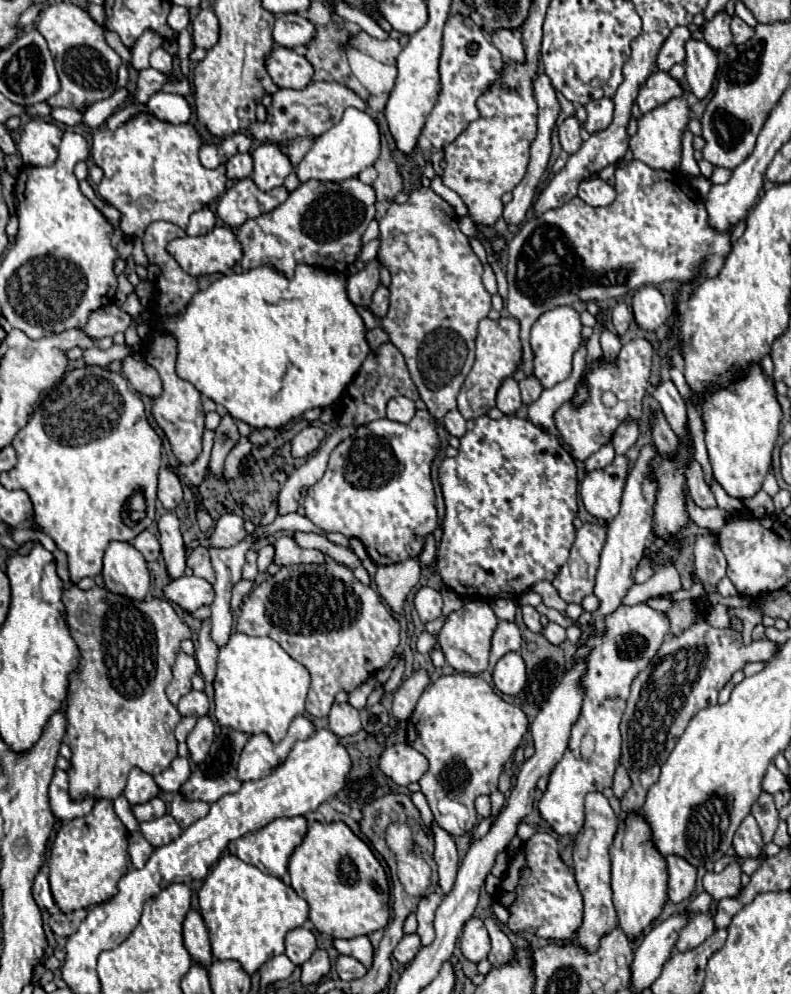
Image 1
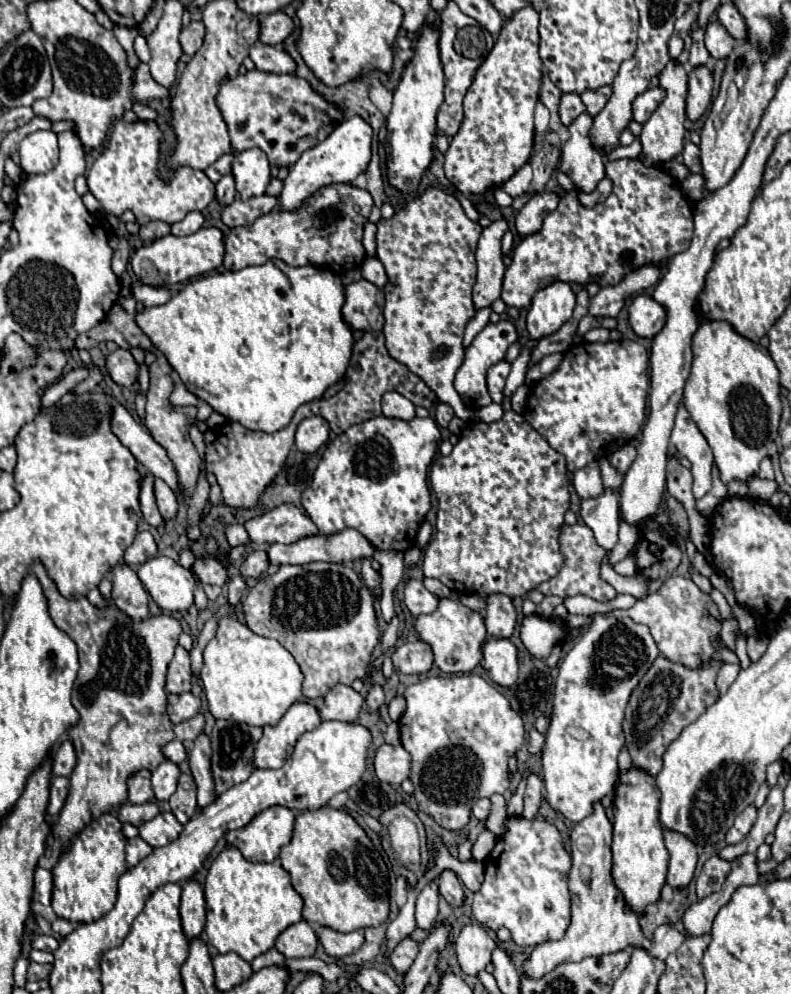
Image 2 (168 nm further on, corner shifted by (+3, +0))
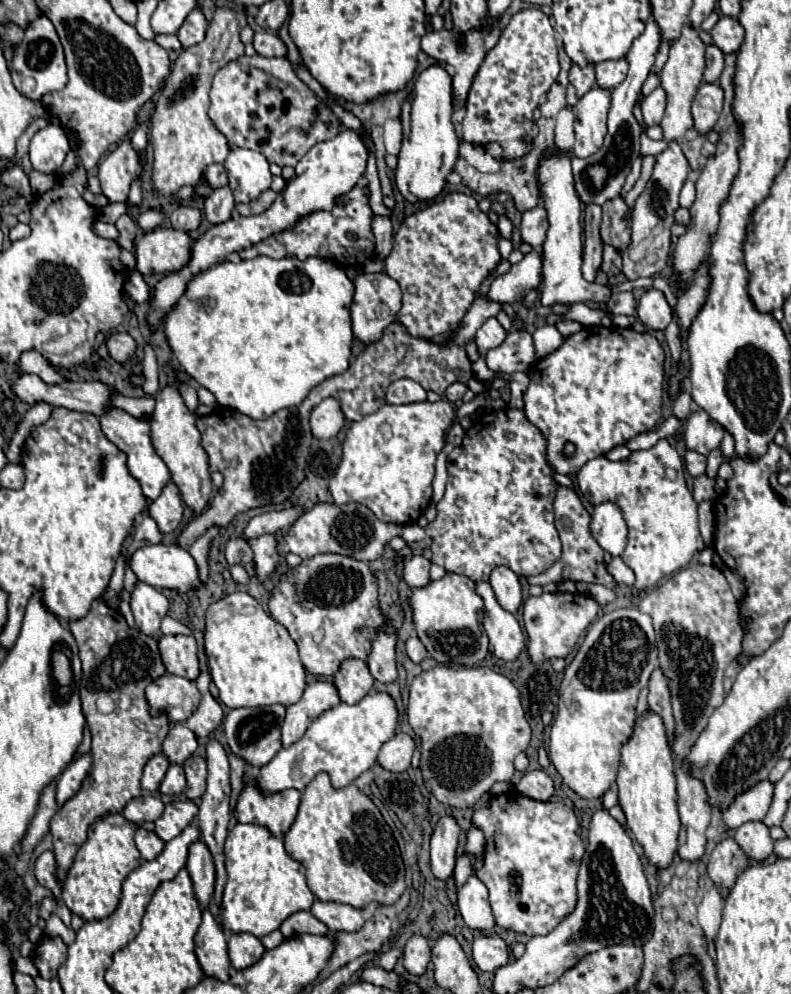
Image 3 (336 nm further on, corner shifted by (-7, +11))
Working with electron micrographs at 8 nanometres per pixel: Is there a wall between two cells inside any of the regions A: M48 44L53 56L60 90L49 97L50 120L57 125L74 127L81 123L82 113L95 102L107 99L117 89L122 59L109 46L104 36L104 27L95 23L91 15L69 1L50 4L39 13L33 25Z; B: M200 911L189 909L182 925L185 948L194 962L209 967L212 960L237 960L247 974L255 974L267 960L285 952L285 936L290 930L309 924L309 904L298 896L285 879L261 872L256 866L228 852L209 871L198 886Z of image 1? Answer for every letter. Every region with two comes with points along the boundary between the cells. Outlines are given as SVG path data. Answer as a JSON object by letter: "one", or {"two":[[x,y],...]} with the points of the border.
{"A":{"two":[[51,109],[58,106],[70,107],[77,109],[81,113]]},"B":{"two":[[200,911],[199,913],[208,931],[213,958]]}}

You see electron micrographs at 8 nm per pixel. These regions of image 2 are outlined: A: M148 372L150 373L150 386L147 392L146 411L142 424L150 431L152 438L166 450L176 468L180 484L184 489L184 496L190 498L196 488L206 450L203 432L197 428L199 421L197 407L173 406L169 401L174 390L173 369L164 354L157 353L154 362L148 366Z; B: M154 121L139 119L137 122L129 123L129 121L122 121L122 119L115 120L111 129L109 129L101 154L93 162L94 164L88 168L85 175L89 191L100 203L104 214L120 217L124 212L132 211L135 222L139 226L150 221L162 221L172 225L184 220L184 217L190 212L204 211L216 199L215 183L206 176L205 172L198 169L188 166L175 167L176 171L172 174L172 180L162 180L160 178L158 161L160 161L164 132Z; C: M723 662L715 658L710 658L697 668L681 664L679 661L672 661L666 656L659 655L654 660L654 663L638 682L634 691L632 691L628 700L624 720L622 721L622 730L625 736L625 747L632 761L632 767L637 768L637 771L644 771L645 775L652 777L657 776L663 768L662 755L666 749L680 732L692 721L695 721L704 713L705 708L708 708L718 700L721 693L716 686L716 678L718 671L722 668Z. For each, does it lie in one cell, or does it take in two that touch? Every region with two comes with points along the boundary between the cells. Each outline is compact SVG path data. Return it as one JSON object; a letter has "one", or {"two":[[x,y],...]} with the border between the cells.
{"A":{"two":[[196,425],[188,433],[197,454],[203,460]]},"B":"one","C":"one"}

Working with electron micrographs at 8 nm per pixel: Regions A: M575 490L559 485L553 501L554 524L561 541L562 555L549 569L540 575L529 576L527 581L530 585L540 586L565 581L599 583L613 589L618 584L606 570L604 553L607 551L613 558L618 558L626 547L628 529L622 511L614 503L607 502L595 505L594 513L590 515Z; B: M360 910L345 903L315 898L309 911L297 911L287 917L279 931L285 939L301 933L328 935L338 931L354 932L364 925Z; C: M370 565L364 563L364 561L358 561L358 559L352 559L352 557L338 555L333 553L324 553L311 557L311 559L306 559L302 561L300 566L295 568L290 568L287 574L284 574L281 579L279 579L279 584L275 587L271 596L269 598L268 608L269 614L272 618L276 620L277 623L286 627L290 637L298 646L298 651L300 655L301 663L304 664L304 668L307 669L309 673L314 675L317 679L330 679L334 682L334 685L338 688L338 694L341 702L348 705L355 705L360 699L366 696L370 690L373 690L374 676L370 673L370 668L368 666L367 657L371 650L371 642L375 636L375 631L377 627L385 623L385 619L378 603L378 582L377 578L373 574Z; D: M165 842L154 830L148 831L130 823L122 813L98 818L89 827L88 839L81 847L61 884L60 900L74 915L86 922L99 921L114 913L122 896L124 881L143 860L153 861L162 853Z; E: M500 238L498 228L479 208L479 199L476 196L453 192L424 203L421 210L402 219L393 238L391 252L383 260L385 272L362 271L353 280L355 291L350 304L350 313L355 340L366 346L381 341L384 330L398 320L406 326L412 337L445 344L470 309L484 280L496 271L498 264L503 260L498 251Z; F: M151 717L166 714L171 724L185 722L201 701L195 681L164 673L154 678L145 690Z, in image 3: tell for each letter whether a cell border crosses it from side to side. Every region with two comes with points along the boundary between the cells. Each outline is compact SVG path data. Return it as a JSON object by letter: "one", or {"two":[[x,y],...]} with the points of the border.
{"A":{"two":[[591,515],[588,526],[589,533],[604,552]]},"B":{"two":[[309,912],[320,921],[330,932]]},"C":{"two":[[366,661],[361,658],[347,657],[339,665],[331,680]]},"D":{"two":[[137,826],[134,831],[134,841],[139,855],[143,859]]},"E":{"two":[[384,272],[399,285],[401,290],[401,304],[396,316],[397,319]]},"F":"one"}

